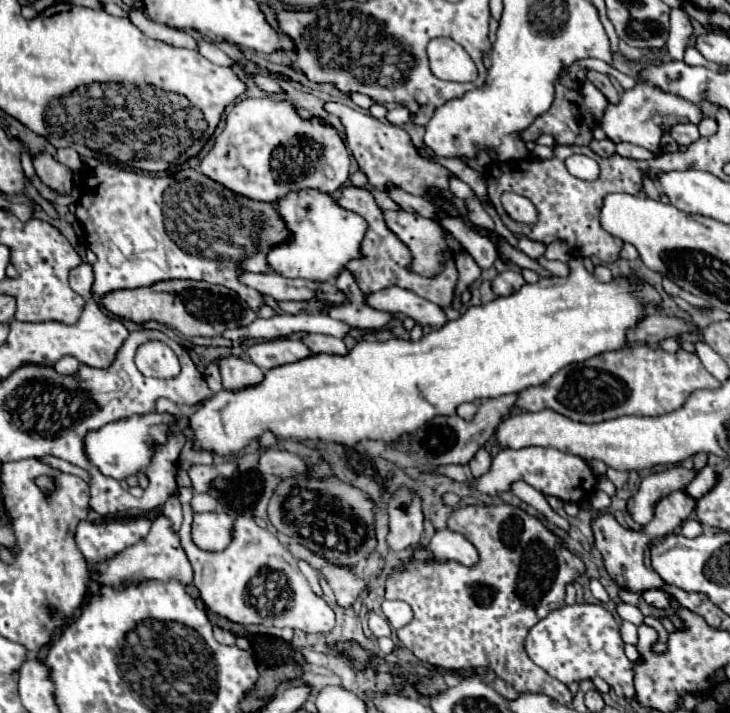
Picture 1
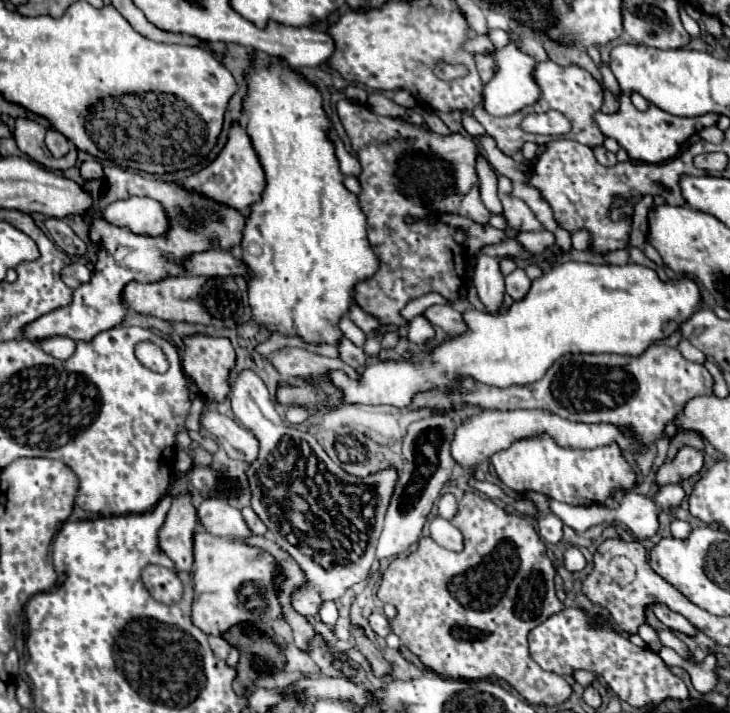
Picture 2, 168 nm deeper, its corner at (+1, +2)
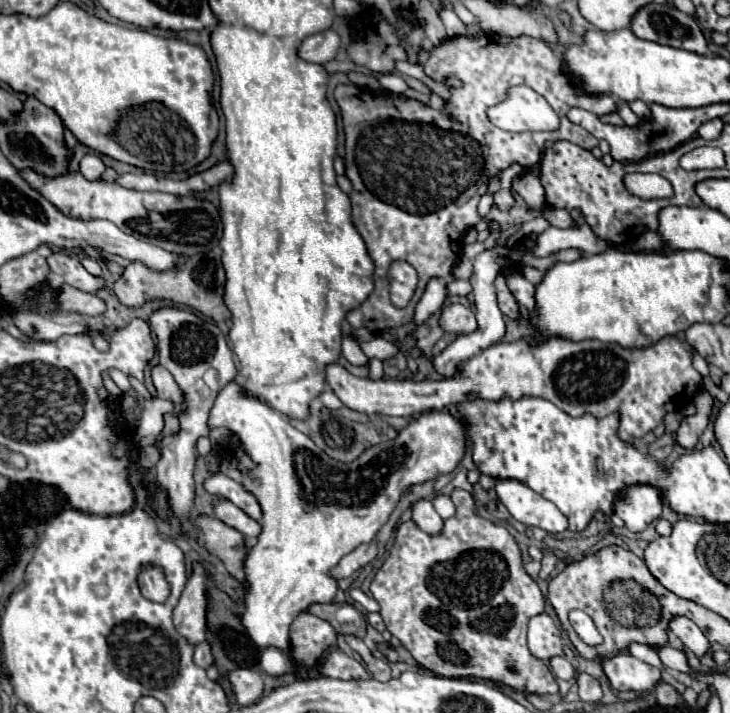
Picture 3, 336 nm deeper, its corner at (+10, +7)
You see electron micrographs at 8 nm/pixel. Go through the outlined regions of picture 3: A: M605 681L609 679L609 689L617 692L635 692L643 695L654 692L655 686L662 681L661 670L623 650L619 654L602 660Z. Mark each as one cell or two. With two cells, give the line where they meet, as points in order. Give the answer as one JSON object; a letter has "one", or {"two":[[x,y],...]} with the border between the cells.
{"A":"one"}

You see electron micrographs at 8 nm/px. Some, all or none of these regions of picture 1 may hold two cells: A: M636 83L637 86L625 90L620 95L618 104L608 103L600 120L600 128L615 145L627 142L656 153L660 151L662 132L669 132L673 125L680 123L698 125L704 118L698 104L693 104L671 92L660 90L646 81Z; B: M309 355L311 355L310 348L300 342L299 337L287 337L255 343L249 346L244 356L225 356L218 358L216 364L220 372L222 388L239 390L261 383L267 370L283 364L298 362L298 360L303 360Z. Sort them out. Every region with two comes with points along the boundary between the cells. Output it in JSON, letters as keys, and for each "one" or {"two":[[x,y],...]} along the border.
{"A":"one","B":{"two":[[244,357],[249,358],[264,373]]}}

